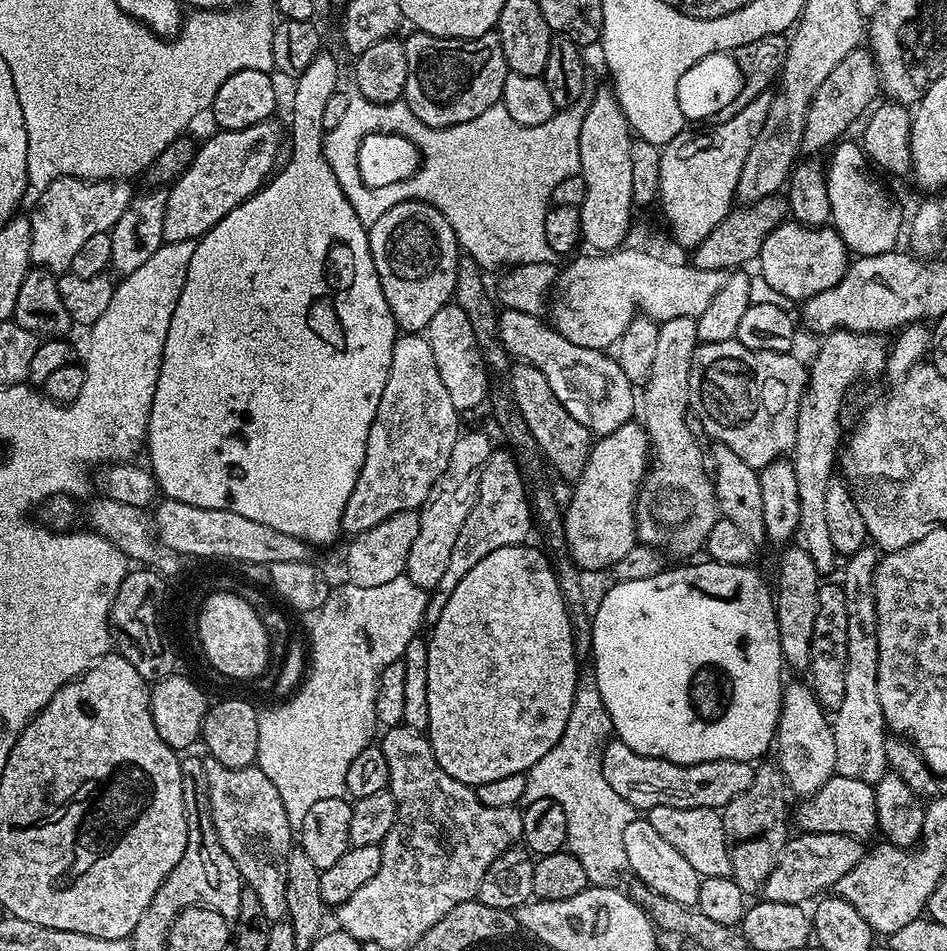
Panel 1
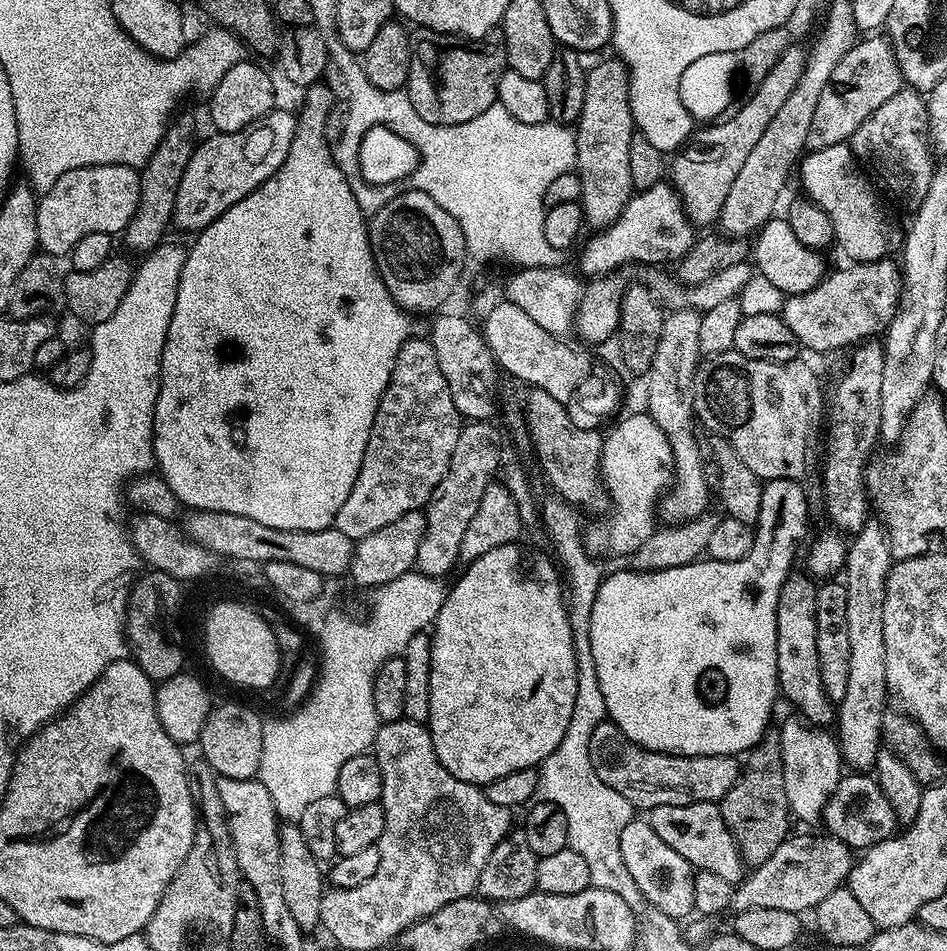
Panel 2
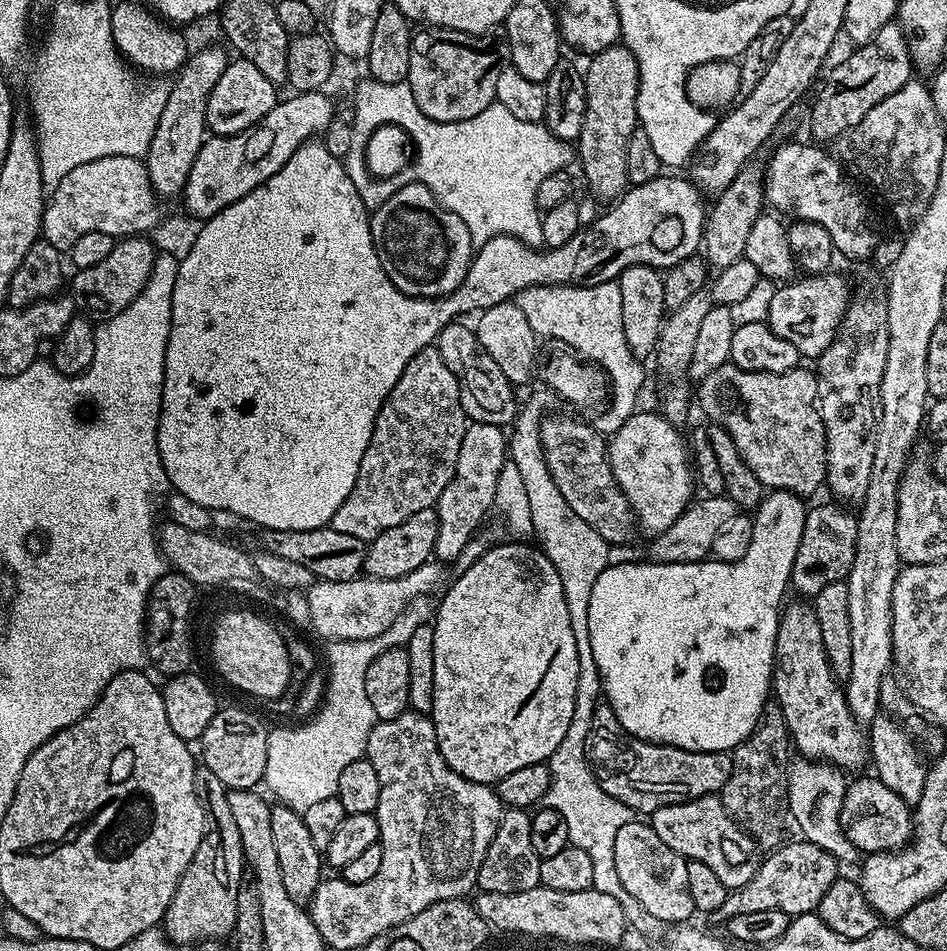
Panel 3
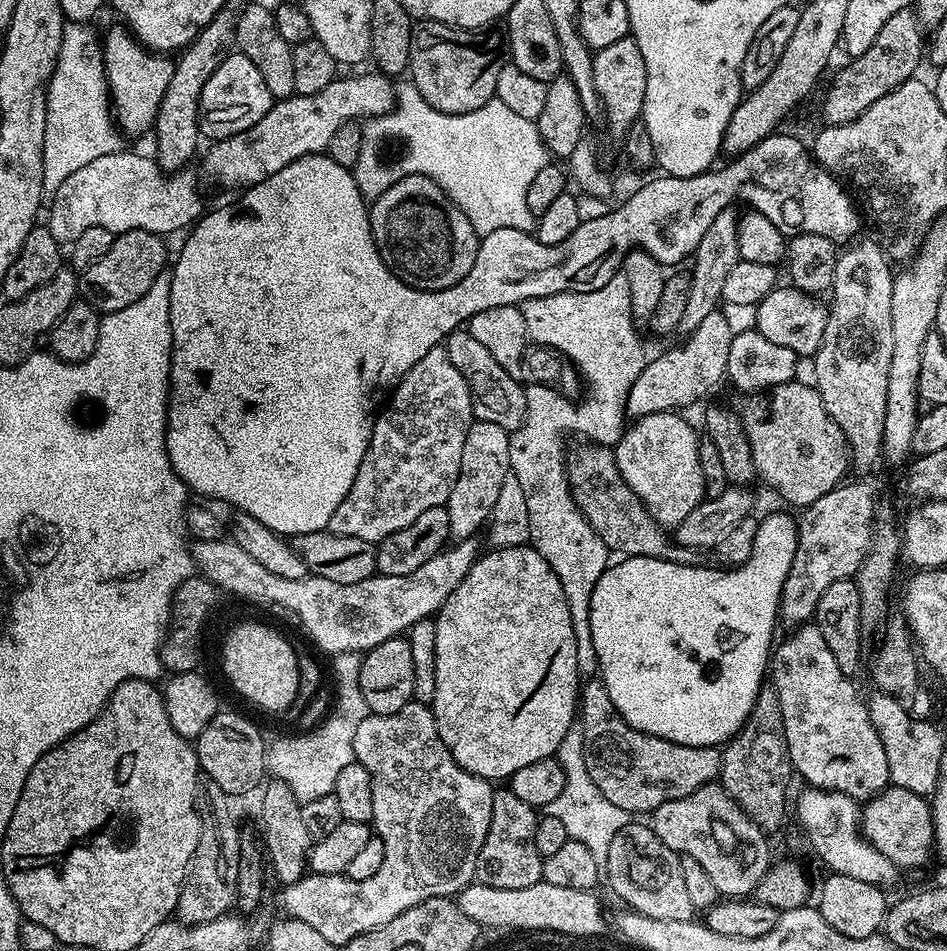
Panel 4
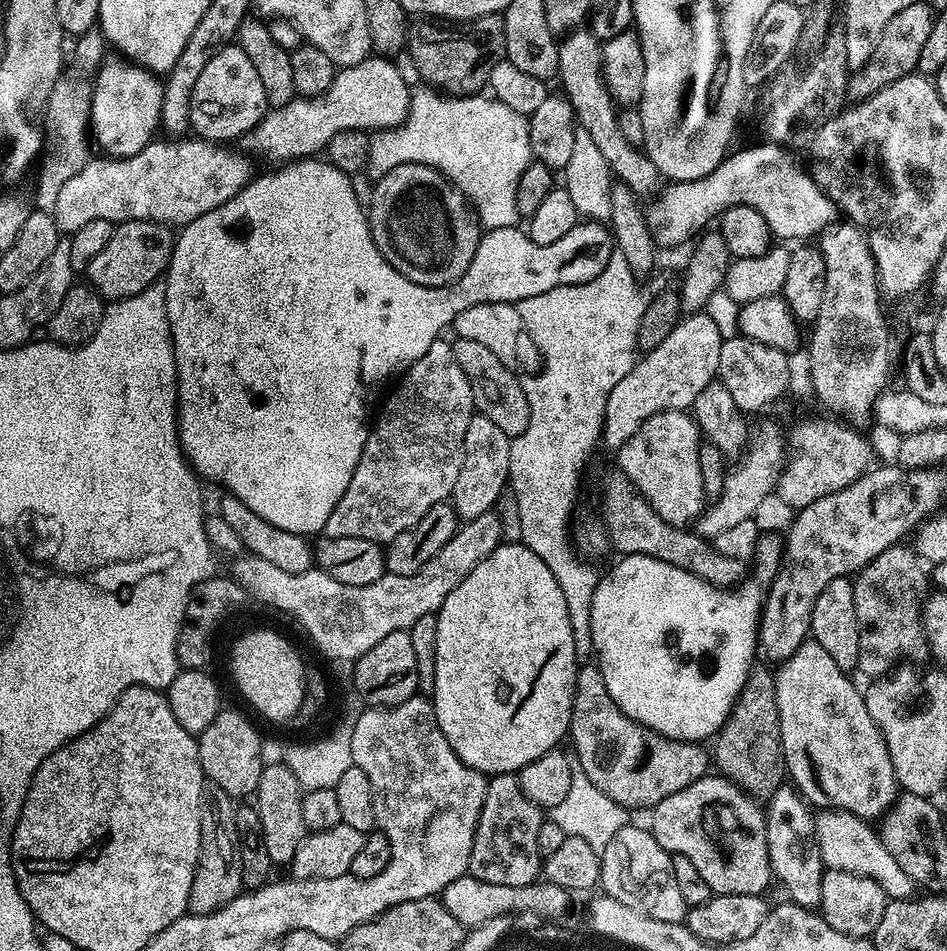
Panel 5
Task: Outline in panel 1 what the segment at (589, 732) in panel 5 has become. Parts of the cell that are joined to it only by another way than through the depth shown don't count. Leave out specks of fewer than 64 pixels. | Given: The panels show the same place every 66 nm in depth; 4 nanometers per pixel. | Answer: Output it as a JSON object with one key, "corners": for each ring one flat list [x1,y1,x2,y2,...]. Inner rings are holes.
{"corners":[[609,739,602,754,602,774,610,787,637,810,654,806,679,808,715,808,722,810,742,790,754,782,756,768,746,760,715,760,697,764,675,764,662,758,650,758,630,750,622,741]]}

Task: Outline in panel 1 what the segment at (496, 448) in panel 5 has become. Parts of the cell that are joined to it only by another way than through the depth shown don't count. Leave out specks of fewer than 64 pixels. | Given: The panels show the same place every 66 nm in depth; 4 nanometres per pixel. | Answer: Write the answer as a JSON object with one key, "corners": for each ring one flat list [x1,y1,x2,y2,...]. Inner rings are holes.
{"corners":[[476,430,463,431,455,440,446,470,442,470,438,482,430,486,426,502,418,509,420,513,418,538,414,538,414,546,410,546,410,558,406,569,406,574,410,582,414,582,414,586,434,590,438,582,442,582,442,574,446,574,446,566,450,563,450,554,454,550,454,541,458,538,463,523,466,522,466,515,470,514,470,510,476,505,481,470,493,451,494,445,489,438]]}

